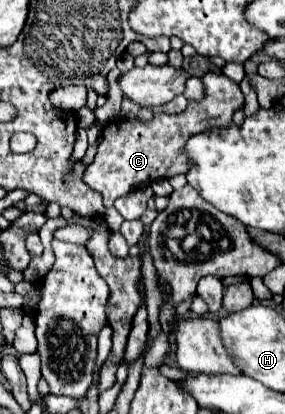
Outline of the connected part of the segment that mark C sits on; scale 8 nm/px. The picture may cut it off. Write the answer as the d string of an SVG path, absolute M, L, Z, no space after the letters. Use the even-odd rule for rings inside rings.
M206 73L202 81L206 85L204 101L190 103L180 115L156 113L150 121L118 119L102 129L96 157L88 165L88 171L84 171L84 183L102 195L104 207L112 207L118 197L126 195L136 185L188 173L188 155L184 155L184 143L200 131L210 131L212 127L230 127L234 111L244 105L240 85L222 73Z

